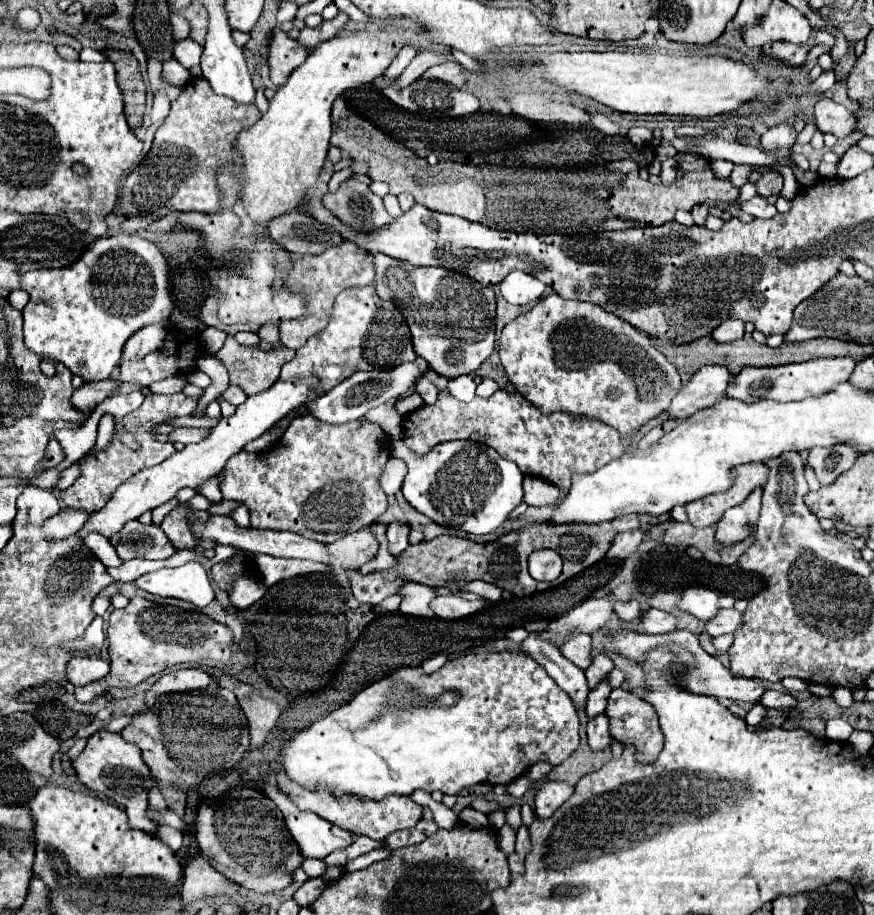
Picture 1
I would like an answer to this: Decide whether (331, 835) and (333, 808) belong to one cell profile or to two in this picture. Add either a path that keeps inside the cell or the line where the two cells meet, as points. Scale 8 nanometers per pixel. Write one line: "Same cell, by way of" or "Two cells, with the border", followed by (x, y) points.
Two cells, with the border (274, 783), (278, 791), (287, 795), (296, 804), (296, 807), (299, 807), (302, 811), (315, 813), (318, 817), (322, 817), (322, 819), (354, 834)

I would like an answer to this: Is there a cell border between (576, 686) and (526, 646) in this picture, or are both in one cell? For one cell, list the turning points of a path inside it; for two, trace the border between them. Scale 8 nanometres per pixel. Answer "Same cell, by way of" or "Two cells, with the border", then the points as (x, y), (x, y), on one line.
Same cell, by way of (578, 683), (564, 663), (542, 643)

